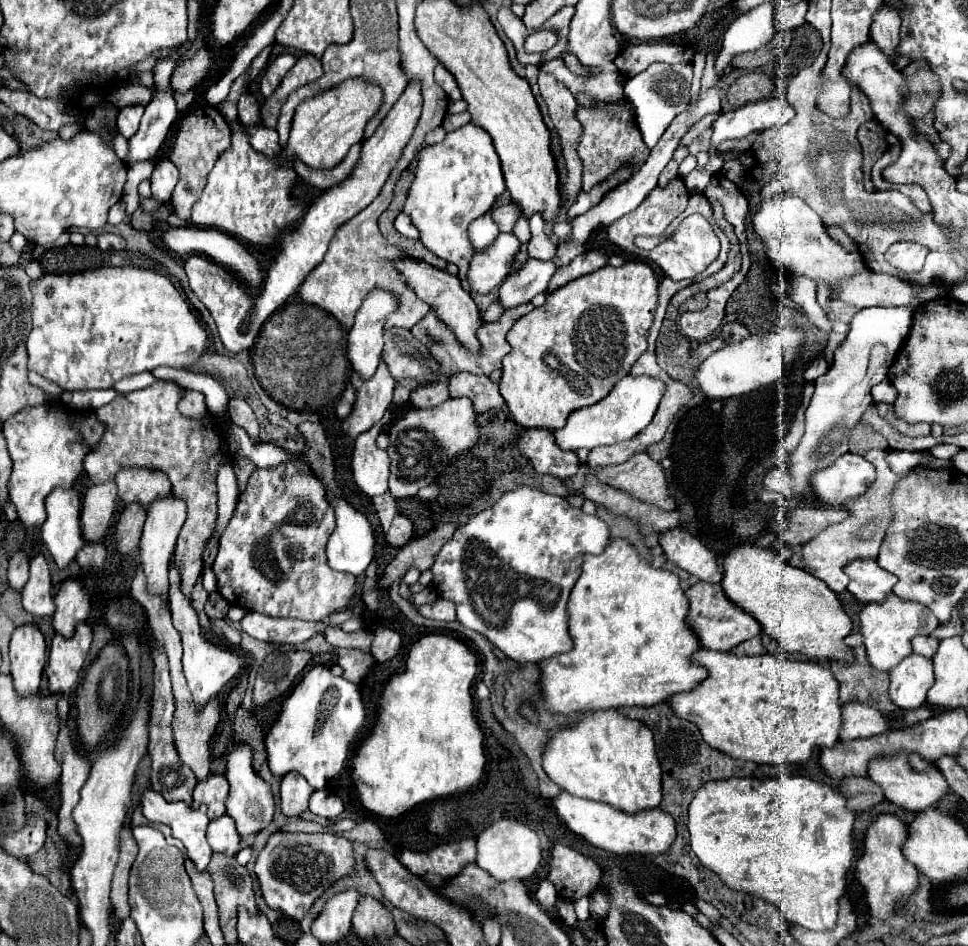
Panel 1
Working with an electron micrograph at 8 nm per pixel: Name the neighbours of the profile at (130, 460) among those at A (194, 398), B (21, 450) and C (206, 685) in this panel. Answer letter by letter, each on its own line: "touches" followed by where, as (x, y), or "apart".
A: touches (183, 414)
B: touches (83, 460)
C: touches (178, 582)

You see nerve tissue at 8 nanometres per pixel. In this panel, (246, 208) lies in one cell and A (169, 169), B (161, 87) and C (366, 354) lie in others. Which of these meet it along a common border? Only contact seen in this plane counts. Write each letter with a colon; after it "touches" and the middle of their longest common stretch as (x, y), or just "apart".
A: apart
B: apart
C: apart

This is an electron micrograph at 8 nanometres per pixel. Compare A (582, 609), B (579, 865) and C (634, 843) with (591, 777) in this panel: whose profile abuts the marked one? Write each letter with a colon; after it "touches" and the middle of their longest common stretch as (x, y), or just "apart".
A: touches (602, 710)
B: apart
C: touches (609, 804)

